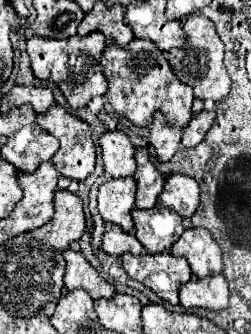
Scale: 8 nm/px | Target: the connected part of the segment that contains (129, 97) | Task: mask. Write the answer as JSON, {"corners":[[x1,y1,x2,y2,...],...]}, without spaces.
{"corners":[[134,38,128,46,106,46,102,52,102,72,108,80,106,98,110,100,112,108,128,118,134,126,150,126,154,112,162,112,170,126,186,128,192,120,192,88,178,82,172,74,164,54,156,50,148,40]]}

